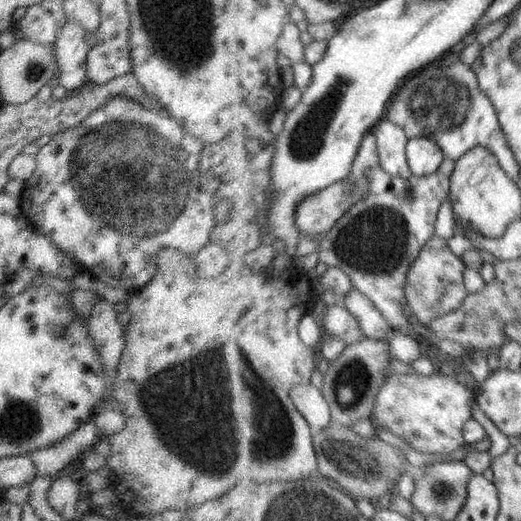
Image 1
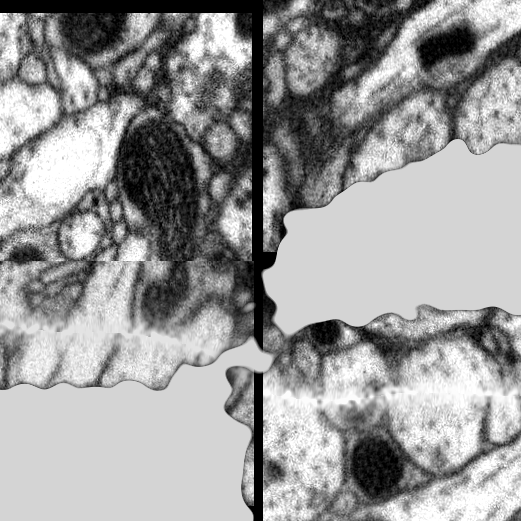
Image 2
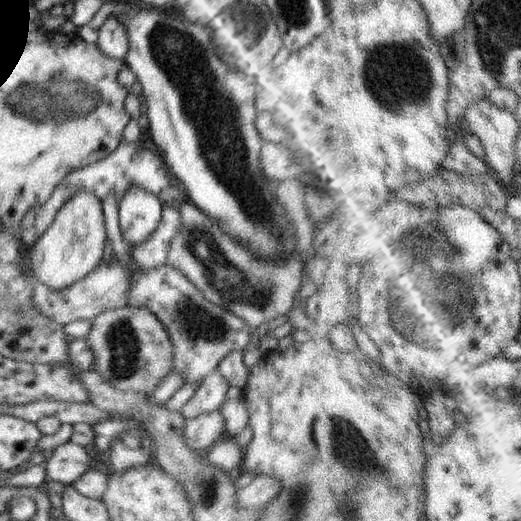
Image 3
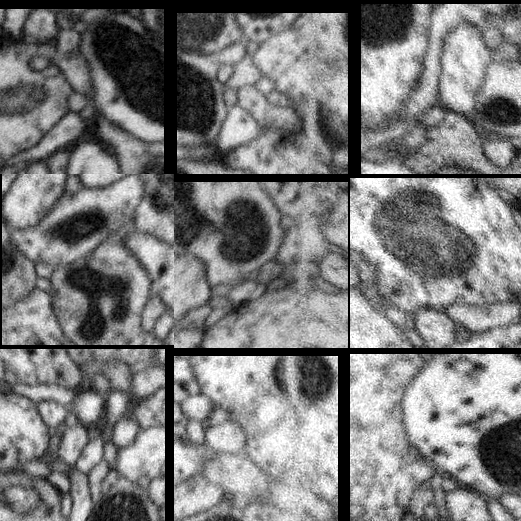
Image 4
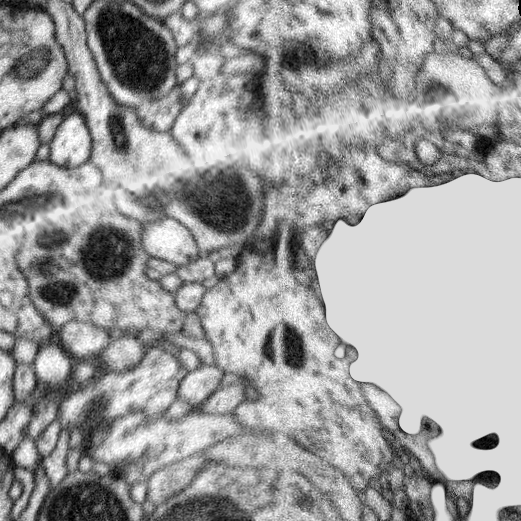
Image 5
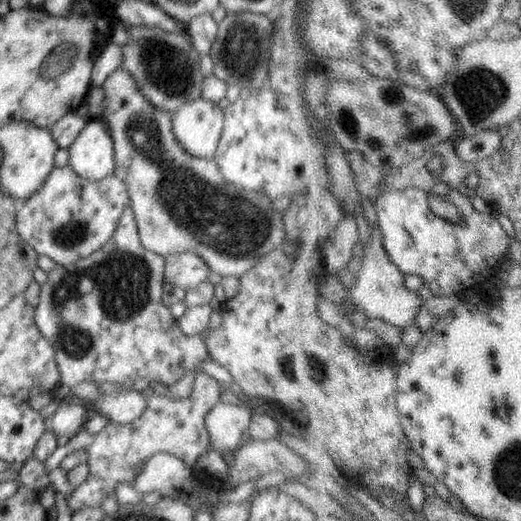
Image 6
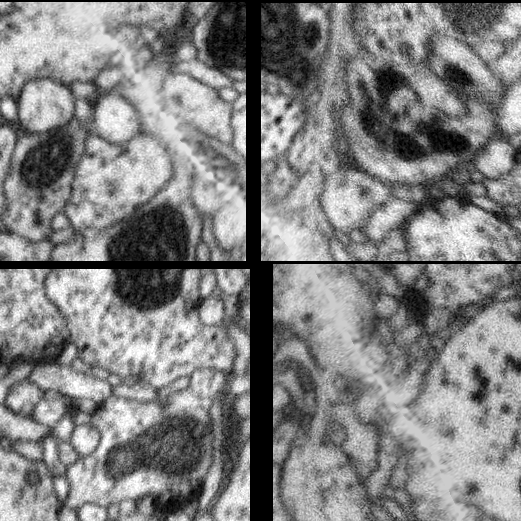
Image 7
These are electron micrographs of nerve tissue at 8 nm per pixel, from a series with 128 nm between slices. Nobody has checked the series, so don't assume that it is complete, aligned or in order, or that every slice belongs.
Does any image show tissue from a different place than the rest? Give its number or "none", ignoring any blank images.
2

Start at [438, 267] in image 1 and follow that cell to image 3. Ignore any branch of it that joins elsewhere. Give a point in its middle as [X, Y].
[134, 355]

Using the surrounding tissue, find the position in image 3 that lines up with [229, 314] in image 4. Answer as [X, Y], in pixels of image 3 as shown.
[258, 359]

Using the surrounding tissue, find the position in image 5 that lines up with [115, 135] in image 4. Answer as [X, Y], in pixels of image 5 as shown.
[97, 108]

